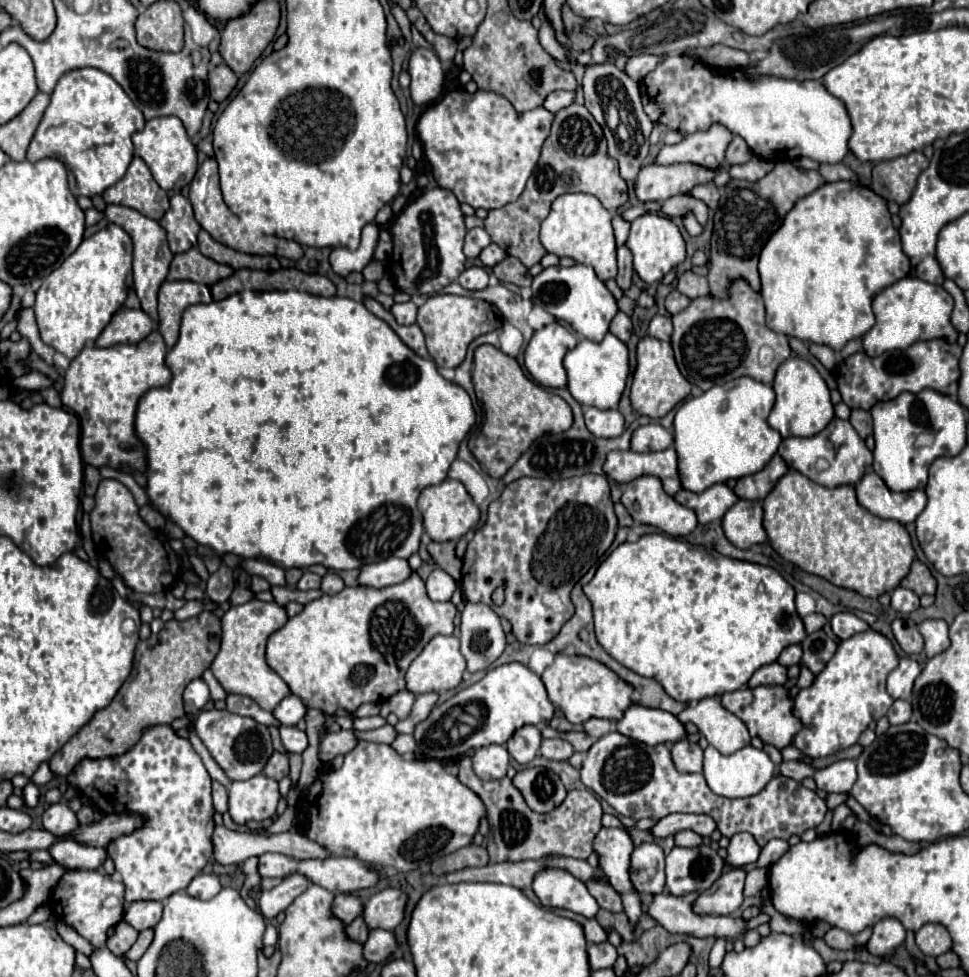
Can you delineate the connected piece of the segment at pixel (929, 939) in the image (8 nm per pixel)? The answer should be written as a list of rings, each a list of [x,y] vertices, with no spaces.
[[[924,924],[916,932],[916,946],[926,956],[940,956],[952,948],[952,938],[942,924]]]

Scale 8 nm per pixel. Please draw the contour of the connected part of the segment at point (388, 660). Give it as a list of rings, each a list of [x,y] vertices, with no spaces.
[[[412,572],[404,582],[376,590],[376,588],[344,588],[334,596],[320,596],[308,602],[300,614],[270,636],[266,648],[268,666],[290,686],[292,694],[300,696],[308,708],[322,710],[332,716],[338,708],[356,710],[366,702],[382,704],[398,690],[406,688],[404,674],[412,660],[436,634],[452,634],[458,607],[452,602],[434,602],[428,598],[426,582]]]

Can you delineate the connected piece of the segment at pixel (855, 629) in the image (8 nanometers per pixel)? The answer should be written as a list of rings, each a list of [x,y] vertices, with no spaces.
[[[838,612],[838,614],[832,616],[830,622],[832,622],[832,632],[840,640],[846,640],[846,638],[858,634],[858,632],[866,632],[870,628],[862,618],[858,618],[852,612]]]

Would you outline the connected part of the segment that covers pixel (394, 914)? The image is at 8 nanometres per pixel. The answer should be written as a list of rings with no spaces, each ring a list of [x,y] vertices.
[[[384,888],[382,892],[374,894],[364,904],[364,920],[366,924],[374,928],[394,930],[402,918],[408,904],[408,894],[396,888]]]

